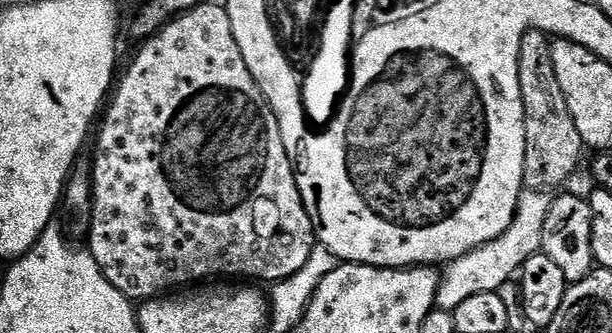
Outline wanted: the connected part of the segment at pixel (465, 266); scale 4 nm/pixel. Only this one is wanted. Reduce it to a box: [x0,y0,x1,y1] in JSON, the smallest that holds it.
[436,189,550,311]

